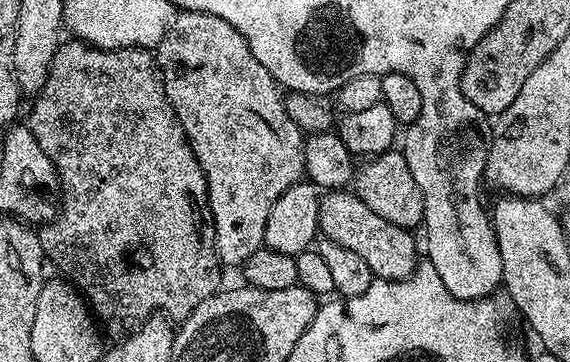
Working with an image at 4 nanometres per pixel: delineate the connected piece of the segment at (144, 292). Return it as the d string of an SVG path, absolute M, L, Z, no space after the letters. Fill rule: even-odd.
M66 40L61 41L58 52L50 64L50 72L46 84L35 95L32 111L26 118L26 124L34 132L38 144L42 144L42 152L50 156L60 178L62 187L62 209L53 222L41 225L38 233L44 249L44 257L54 263L57 271L67 281L71 282L86 299L93 315L101 323L105 322L114 333L123 335L144 325L149 318L164 315L172 320L183 320L202 304L212 294L221 289L221 260L216 255L216 247L212 237L211 225L206 224L206 207L208 204L208 185L204 179L202 168L190 148L188 139L184 137L184 129L178 120L171 104L165 101L161 81L153 73L152 62L149 62L147 50L136 53L134 46L122 47L120 50L99 50L88 45L71 45Z

